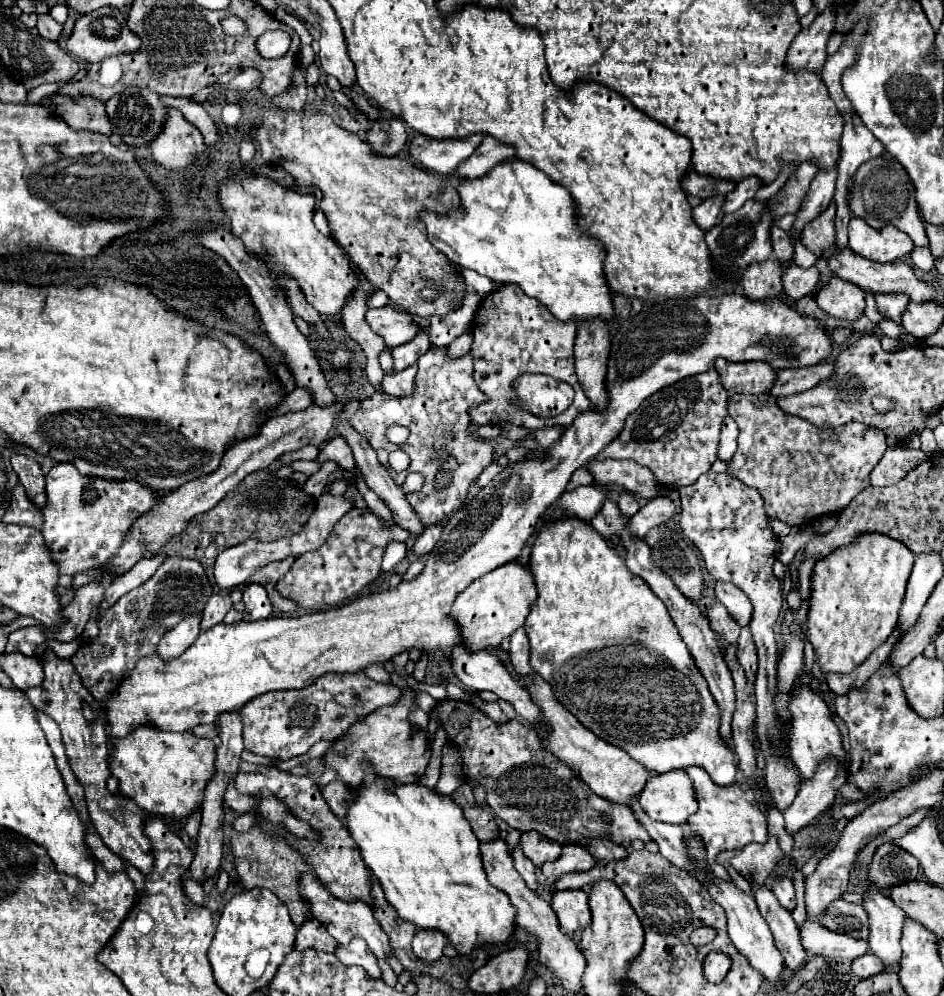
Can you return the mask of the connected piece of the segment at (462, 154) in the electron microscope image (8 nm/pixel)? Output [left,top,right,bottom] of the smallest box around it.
[410,134,484,174]

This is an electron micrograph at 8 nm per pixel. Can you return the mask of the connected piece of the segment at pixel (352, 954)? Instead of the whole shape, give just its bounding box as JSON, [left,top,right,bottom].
[336,938,382,980]

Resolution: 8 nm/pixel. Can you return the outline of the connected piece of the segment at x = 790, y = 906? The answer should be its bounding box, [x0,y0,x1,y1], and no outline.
[772,876,796,910]

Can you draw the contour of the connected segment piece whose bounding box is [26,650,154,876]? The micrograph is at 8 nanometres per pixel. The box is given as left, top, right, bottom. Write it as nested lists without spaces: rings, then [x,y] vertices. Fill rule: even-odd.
[[[48,650],[44,654],[42,666],[44,666],[46,678],[44,678],[42,686],[26,690],[26,698],[34,704],[34,708],[44,710],[48,716],[52,716],[58,722],[58,726],[62,730],[66,754],[70,758],[70,766],[72,766],[76,778],[80,780],[80,784],[84,786],[84,792],[86,792],[90,822],[94,824],[102,842],[118,858],[126,860],[130,866],[134,866],[144,876],[148,876],[154,868],[152,844],[150,844],[150,838],[144,834],[148,814],[146,814],[146,810],[138,808],[138,804],[134,804],[134,800],[120,796],[120,794],[112,794],[106,788],[106,780],[110,778],[110,770],[108,770],[108,762],[106,762],[106,758],[108,758],[108,736],[106,736],[106,730],[102,728],[102,720],[98,720],[94,726],[88,726],[84,712],[82,712],[84,700],[94,708],[98,708],[98,702],[90,696],[90,692],[86,692],[86,688],[80,682],[80,676],[76,674],[70,660],[60,660],[52,650]]]

